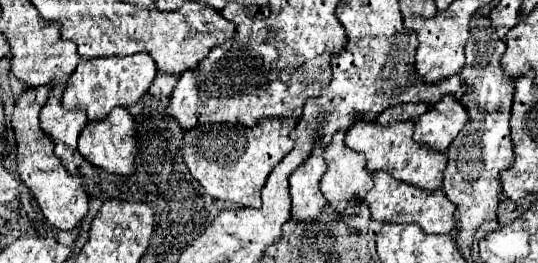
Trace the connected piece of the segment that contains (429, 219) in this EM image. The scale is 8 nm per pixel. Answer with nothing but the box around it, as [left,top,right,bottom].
[366,172,456,234]

